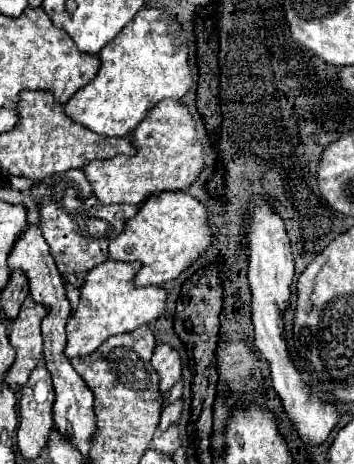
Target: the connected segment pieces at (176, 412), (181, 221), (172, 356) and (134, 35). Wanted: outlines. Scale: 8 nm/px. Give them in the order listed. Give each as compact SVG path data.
M178 399L178 401L170 403L170 405L166 405L164 411L162 411L162 417L160 417L158 431L166 431L166 429L168 429L168 427L178 419L178 417L180 417L182 407L184 407L184 401L182 401L182 399Z
M164 191L150 197L140 207L134 221L128 221L124 233L112 241L110 259L140 261L142 269L136 275L136 285L162 285L170 279L176 279L184 269L196 263L210 249L216 233L218 231L214 231L204 203L186 191Z
M158 345L152 355L152 365L160 373L160 391L168 393L182 377L182 361L174 347Z
M140 9L136 17L100 51L102 67L92 83L76 93L64 109L76 123L106 137L128 137L144 121L148 111L162 99L182 99L192 87L192 73L188 67L188 47L180 43L178 35L170 31L172 19L164 9Z

